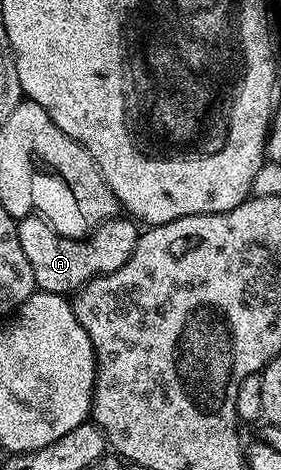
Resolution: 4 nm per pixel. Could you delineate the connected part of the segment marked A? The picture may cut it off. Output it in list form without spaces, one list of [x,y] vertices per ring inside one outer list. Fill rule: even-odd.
[[[30,215],[17,220],[19,246],[23,246],[23,254],[27,254],[27,262],[31,262],[38,289],[43,292],[73,294],[96,276],[119,270],[119,266],[131,258],[139,235],[138,225],[132,219],[114,218],[101,221],[84,239],[73,239],[57,233],[44,216]]]

